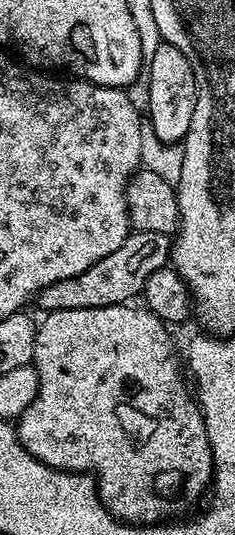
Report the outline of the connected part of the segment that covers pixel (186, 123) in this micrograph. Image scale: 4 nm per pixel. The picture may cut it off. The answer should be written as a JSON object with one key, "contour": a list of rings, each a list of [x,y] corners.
{"contour":[[[161,43],[156,46],[156,54],[152,54],[148,58],[148,76],[150,72],[150,85],[146,88],[146,96],[150,99],[150,120],[148,116],[148,124],[154,127],[154,136],[158,140],[163,140],[166,144],[174,144],[177,142],[185,141],[188,130],[192,126],[192,114],[196,110],[196,98],[198,97],[198,83],[196,82],[196,74],[194,73],[194,67],[188,62],[188,58],[184,54],[180,54],[180,50],[176,46],[172,46],[168,43]]]}

